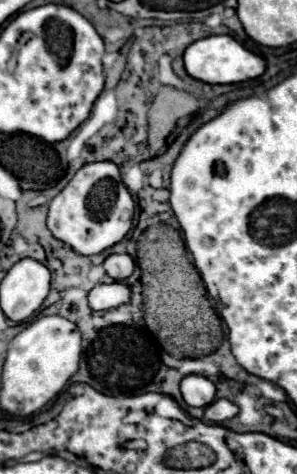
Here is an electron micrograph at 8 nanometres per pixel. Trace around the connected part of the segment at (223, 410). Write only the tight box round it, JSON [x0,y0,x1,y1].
[204,399,238,425]

